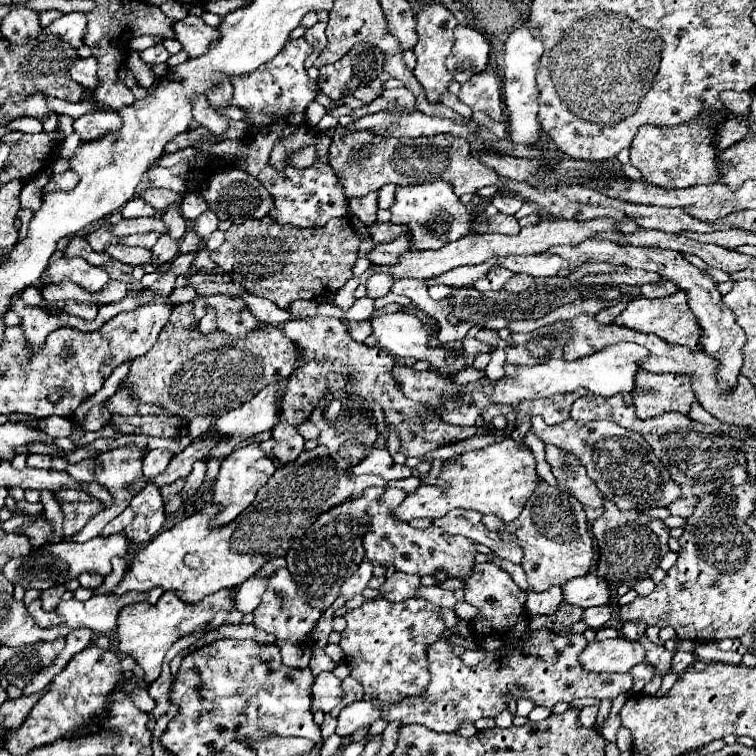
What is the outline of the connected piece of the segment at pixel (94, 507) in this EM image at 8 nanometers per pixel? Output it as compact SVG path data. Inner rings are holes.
M97 499L92 502L59 502L65 517L63 531L65 537L72 537L89 522L89 520L105 509L103 503Z

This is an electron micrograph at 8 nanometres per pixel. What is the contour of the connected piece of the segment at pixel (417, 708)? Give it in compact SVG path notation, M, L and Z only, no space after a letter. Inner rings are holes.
M491 561L475 565L473 575L465 579L465 601L479 609L471 633L477 637L475 641L479 647L487 651L487 661L467 667L460 658L453 658L453 644L448 638L439 639L426 653L430 681L425 693L431 701L423 701L423 697L403 699L387 711L385 721L419 723L433 731L455 733L463 723L497 717L505 709L501 699L503 693L509 693L515 699L527 697L535 705L551 709L559 701L571 703L583 697L615 699L617 695L631 691L631 673L587 673L581 667L579 655L587 647L583 635L555 635L547 629L531 631L529 615L525 611L527 593L513 583L509 573Z

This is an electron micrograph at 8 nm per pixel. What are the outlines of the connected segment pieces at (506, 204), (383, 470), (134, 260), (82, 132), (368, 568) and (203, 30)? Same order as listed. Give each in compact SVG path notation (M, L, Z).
M511 195L511 199L491 199L491 203L493 203L501 213L505 213L505 215L515 215L515 213L521 209L523 199Z
M375 447L359 465L355 465L355 469L353 469L351 473L355 473L355 475L373 473L373 475L383 477L385 481L391 481L391 479L407 479L407 477L411 477L411 469L409 469L407 465L395 463L387 449L377 449L377 447Z
M115 245L115 249L107 249L107 253L123 263L129 265L147 265L153 263L153 253L151 249L145 247L125 247L125 245Z
M97 111L97 113L87 113L75 119L73 129L83 141L97 141L105 135L119 137L119 131L123 127L121 117L115 111Z
M363 561L363 565L351 575L351 579L347 579L347 581L343 583L339 595L343 595L345 599L351 599L353 595L363 593L371 577L373 577L373 565L367 563L367 561Z
M187 15L185 19L177 21L173 25L173 33L189 57L203 55L211 43L211 37L215 37L215 29L205 25L203 19L195 15Z

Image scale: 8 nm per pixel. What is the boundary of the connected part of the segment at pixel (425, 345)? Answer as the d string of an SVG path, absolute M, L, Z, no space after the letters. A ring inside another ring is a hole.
M407 311L381 313L381 315L371 317L371 319L367 319L367 321L371 323L373 335L377 337L381 349L393 353L395 357L415 357L417 361L427 361L431 369L441 371L441 373L447 373L447 375L457 373L457 371L463 369L465 365L473 365L475 355L479 355L479 353L489 353L489 351L491 351L489 345L485 345L485 343L481 343L481 341L477 341L477 339L473 339L471 343L469 343L469 341L463 343L463 355L461 355L461 357L459 357L457 353L451 353L451 351L443 349L443 347L439 347L439 349L429 349L429 341L431 341L431 337L435 335L435 331L439 329L439 325L425 325L425 323L419 321L419 317L415 317L415 315L407 313ZM449 355L453 355L455 361L447 361Z

